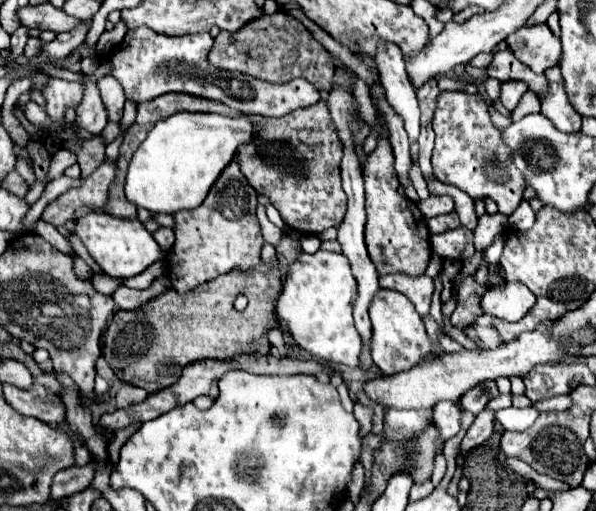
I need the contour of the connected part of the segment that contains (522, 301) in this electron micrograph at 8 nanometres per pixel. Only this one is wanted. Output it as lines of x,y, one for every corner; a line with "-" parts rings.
502,283
490,287
486,297
482,297
482,309
504,321
520,321
528,309
534,305
536,297
524,283

